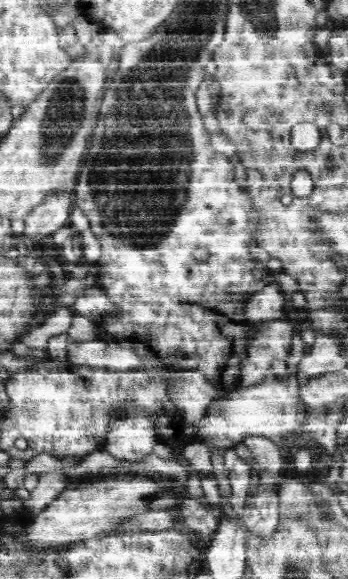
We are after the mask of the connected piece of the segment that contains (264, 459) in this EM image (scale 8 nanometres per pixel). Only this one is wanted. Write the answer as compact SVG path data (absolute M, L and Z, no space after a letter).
M262 436L247 437L242 442L254 456L253 461L256 462L260 489L277 493L278 487L284 481L280 471L289 464L289 461L280 454L279 445Z

